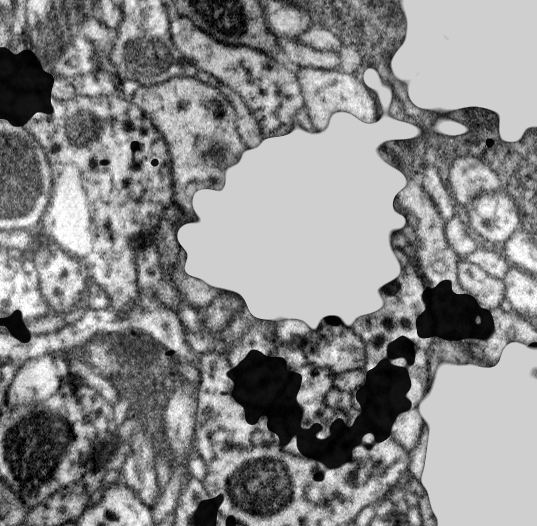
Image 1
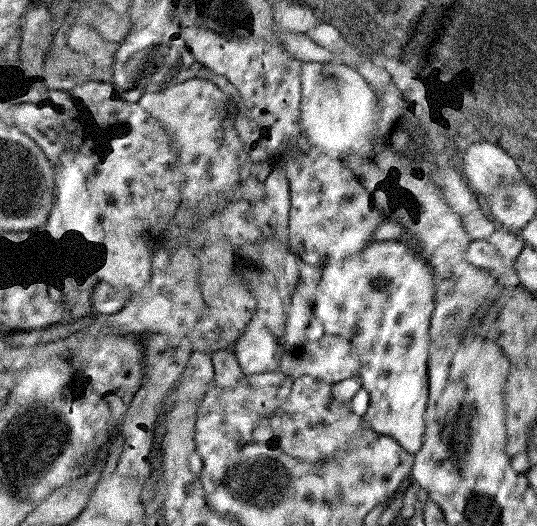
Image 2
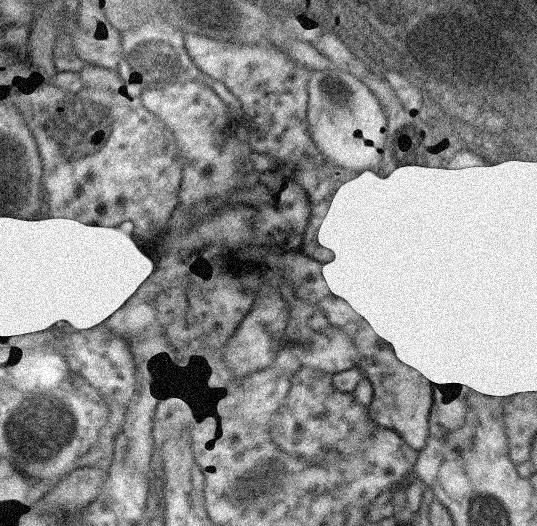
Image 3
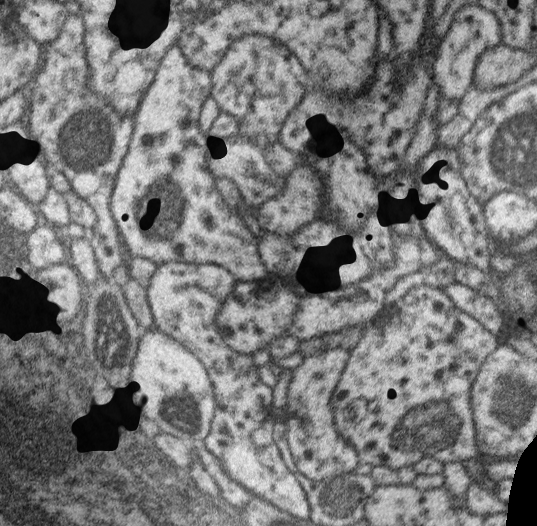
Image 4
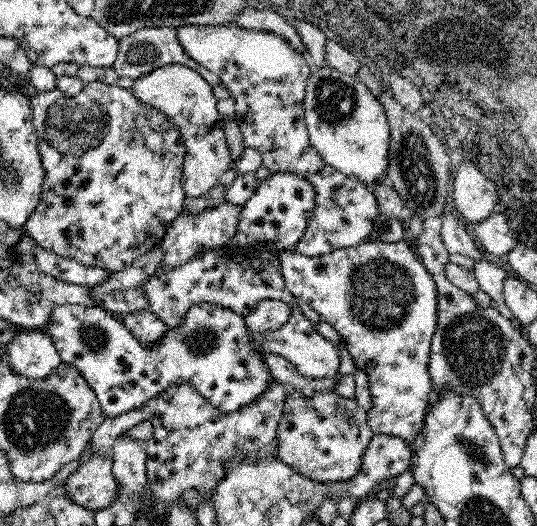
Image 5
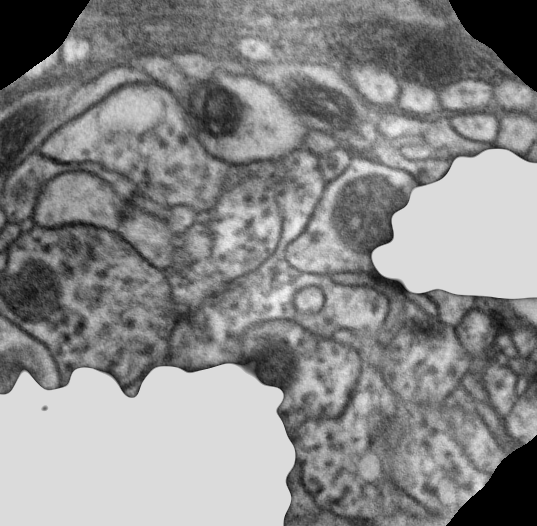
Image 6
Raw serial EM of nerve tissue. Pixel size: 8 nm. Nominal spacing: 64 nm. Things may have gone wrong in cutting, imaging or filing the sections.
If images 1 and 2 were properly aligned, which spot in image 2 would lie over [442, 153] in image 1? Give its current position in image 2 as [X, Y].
[452, 141]

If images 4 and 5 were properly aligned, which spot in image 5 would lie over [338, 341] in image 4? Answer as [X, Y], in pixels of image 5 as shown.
[199, 205]

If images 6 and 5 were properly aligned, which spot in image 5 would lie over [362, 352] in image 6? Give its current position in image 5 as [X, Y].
[283, 386]

